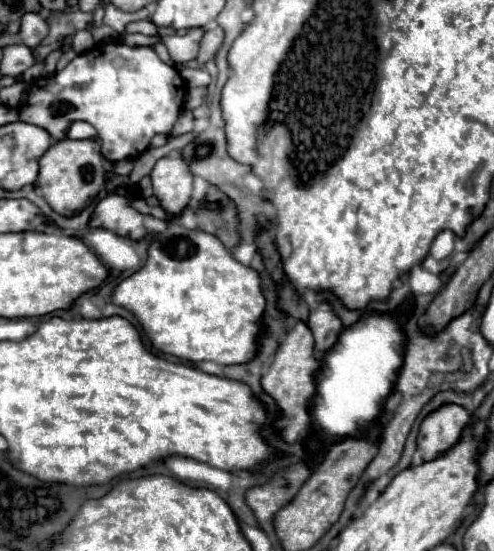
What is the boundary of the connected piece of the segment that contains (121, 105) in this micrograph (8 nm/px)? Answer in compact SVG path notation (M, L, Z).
M120 41L110 43L98 43L90 51L78 55L72 59L62 71L40 77L30 83L26 101L18 109L20 121L38 125L50 133L52 139L62 141L66 139L66 131L76 121L86 121L92 127L96 127L100 143L102 143L102 155L108 161L120 161L120 159L134 159L142 151L148 149L150 139L156 133L168 133L172 125L176 123L186 95L186 83L180 77L178 69L164 63L150 47L128 47Z

